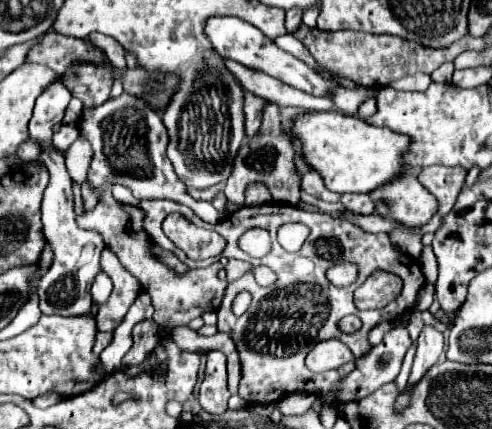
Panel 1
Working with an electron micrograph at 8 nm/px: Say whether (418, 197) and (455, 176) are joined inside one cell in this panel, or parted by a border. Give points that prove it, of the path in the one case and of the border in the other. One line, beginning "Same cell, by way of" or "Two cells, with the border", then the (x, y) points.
Two cells, with the border (417, 174), (422, 186), (426, 187), (426, 190), (431, 195), (434, 195), (437, 200), (437, 212), (421, 228)

